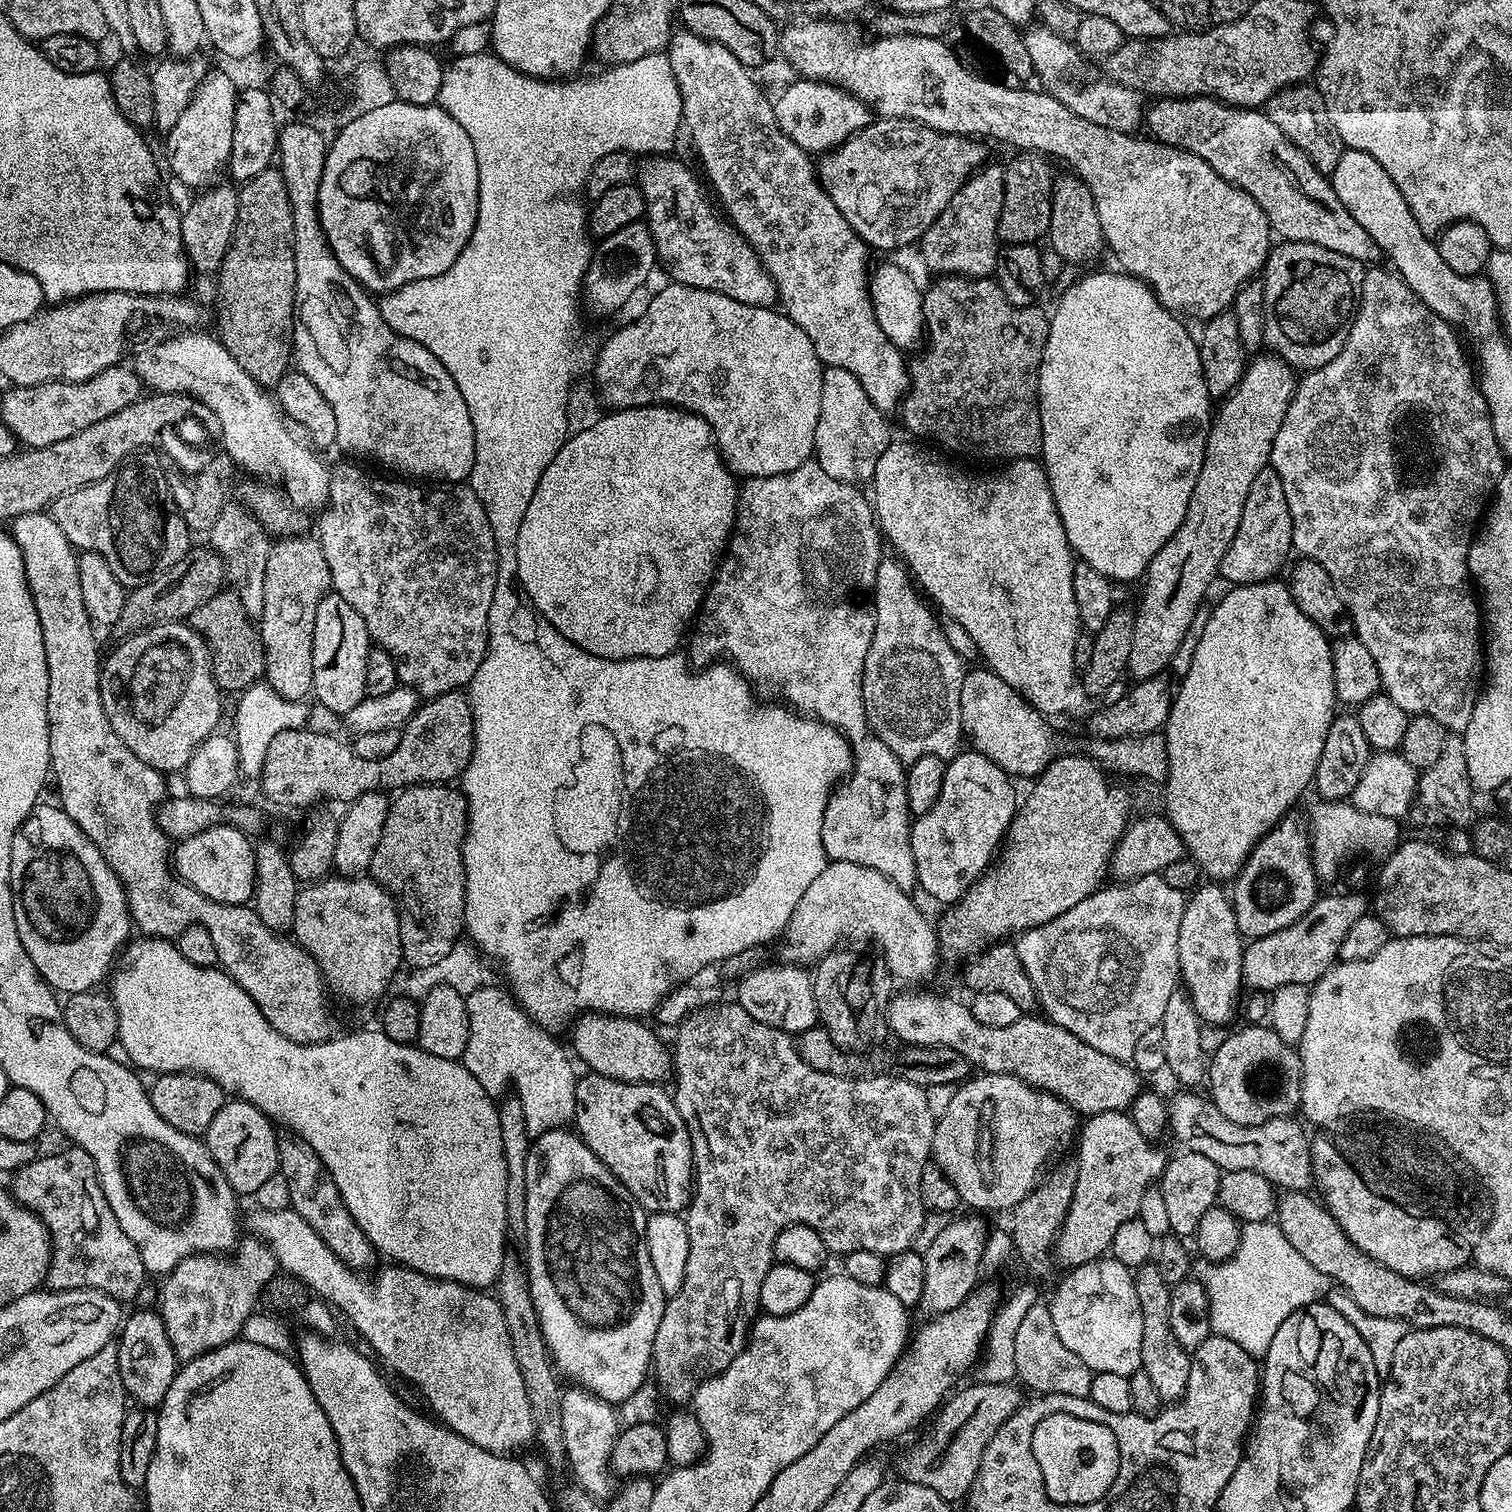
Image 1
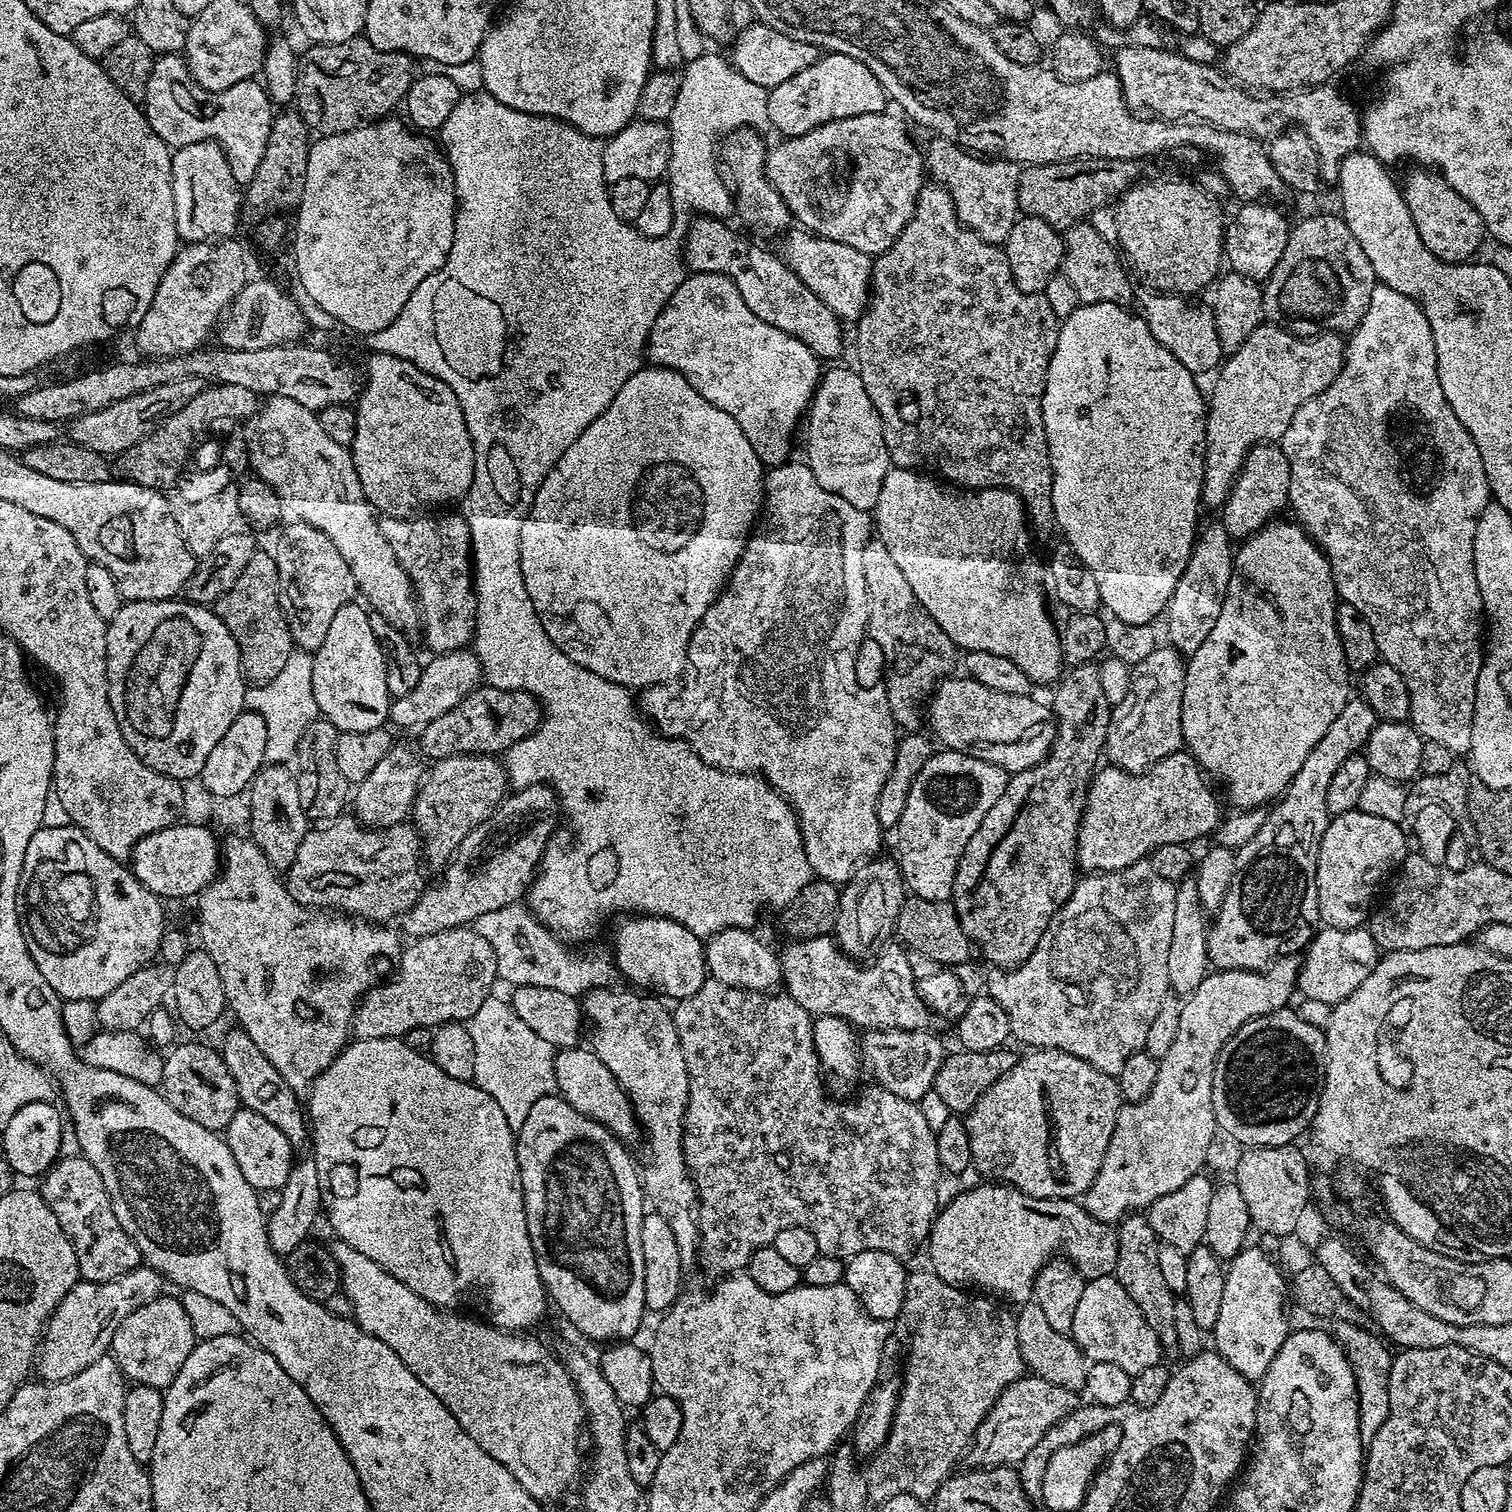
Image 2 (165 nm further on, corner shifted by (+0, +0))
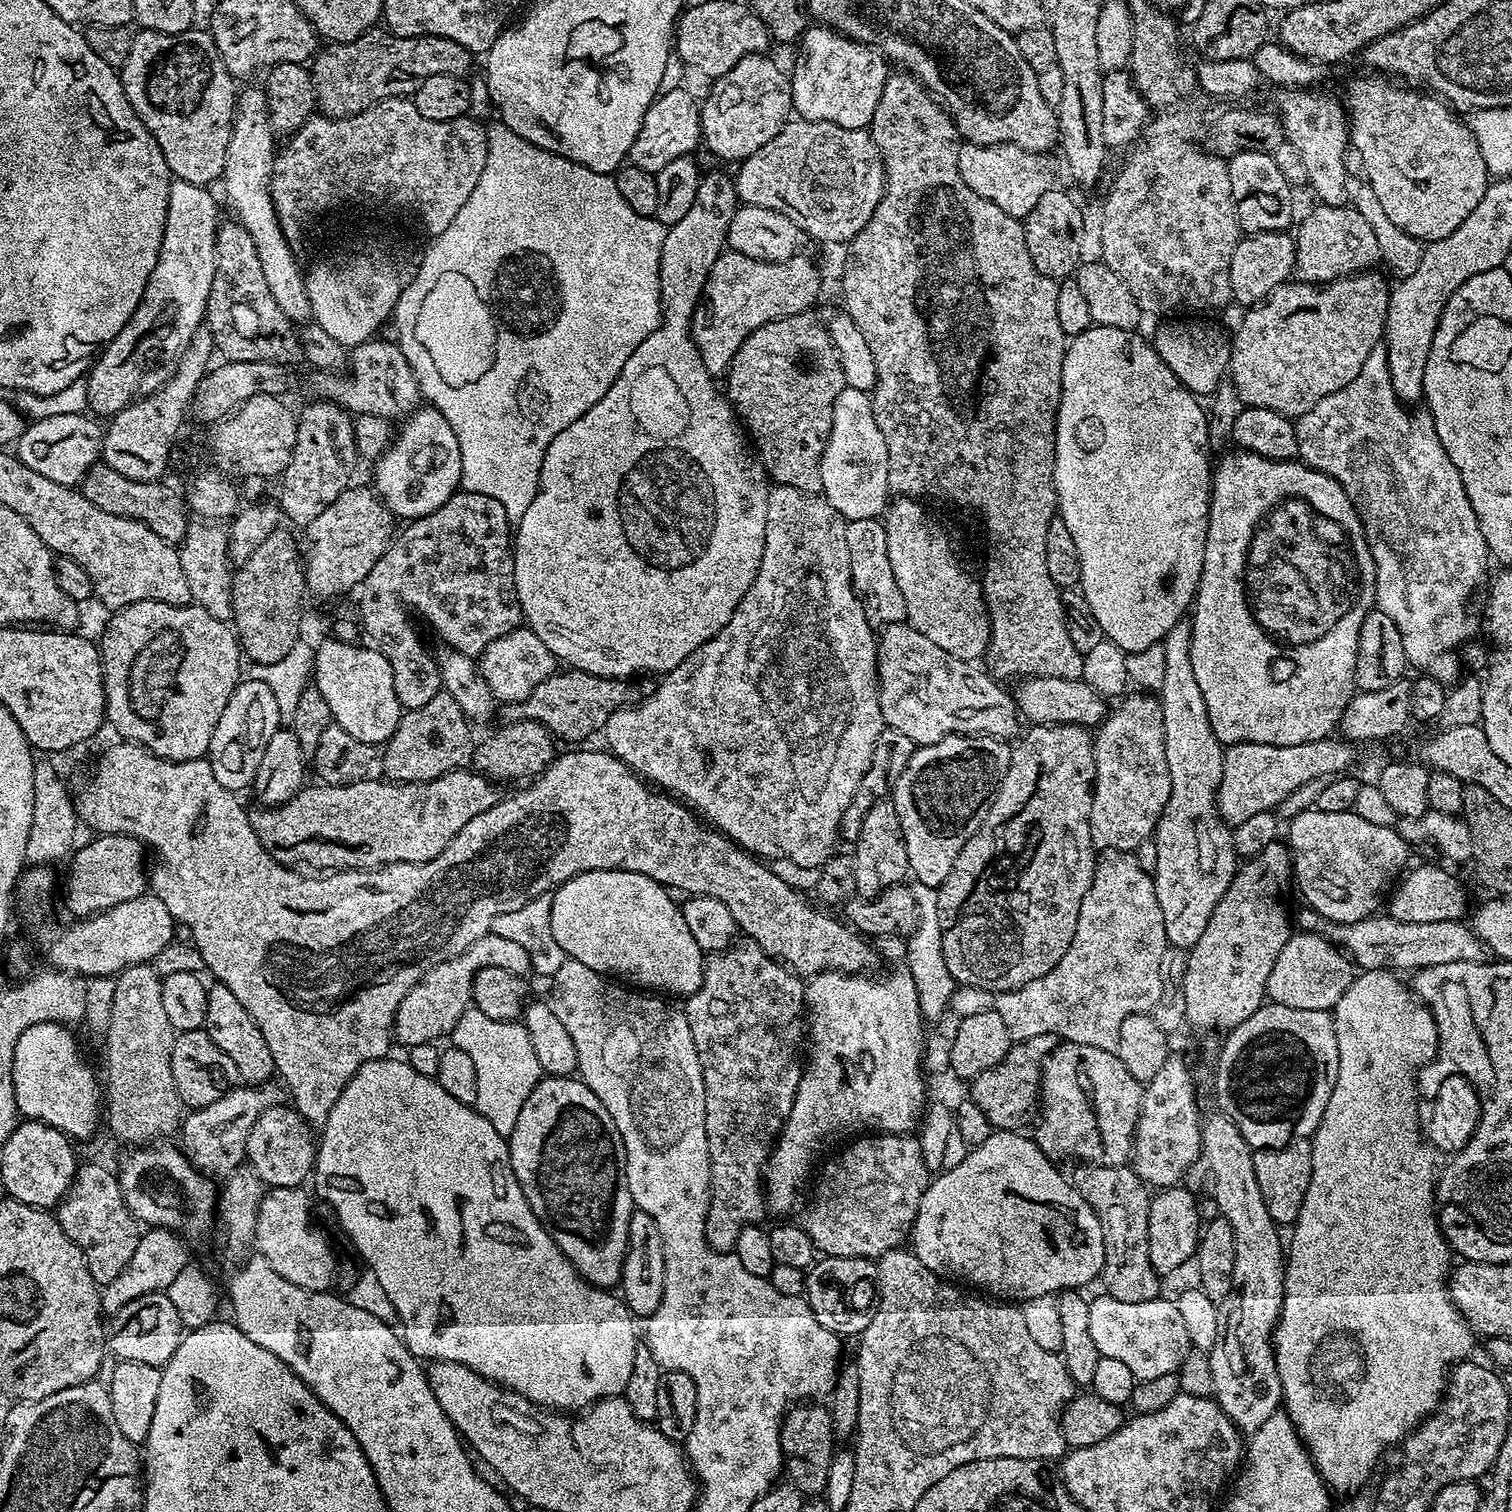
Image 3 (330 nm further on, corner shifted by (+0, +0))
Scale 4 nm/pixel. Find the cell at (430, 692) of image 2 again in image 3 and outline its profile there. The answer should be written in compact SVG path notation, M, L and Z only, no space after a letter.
M521 626L510 630L502 638L494 638L494 642L486 645L478 657L478 667L493 697L497 701L505 700L512 706L526 699L538 682L553 675L557 671L558 661L554 654L550 654L550 650L546 650L538 634L534 634L527 626Z

